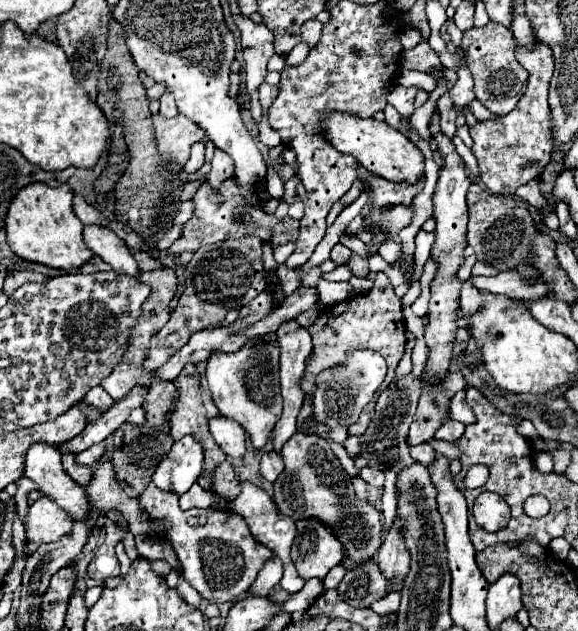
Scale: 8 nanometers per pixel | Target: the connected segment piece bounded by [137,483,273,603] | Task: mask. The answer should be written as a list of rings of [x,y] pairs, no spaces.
[[[153,483],[137,497],[141,509],[147,513],[149,523],[169,523],[161,533],[161,539],[171,543],[179,563],[183,579],[211,603],[227,603],[247,593],[257,579],[261,567],[273,557],[273,551],[253,539],[249,525],[241,515],[227,509],[179,509],[177,495],[173,491],[161,491]]]

